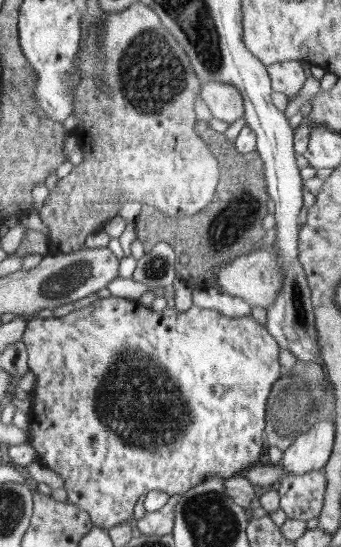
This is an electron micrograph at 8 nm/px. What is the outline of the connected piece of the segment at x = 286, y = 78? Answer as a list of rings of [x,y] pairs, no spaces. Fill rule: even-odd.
[[[299,60],[283,61],[267,67],[271,76],[271,86],[275,92],[282,93],[288,99],[297,95],[305,81],[305,73],[299,66]]]

